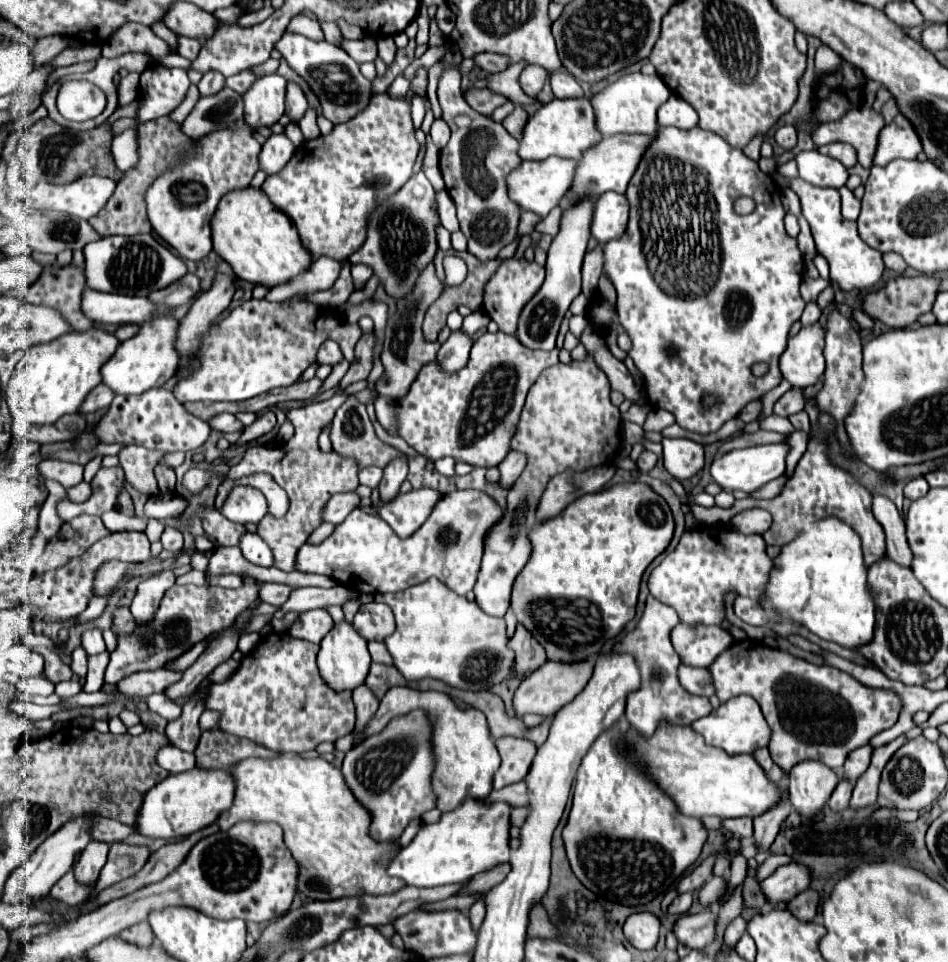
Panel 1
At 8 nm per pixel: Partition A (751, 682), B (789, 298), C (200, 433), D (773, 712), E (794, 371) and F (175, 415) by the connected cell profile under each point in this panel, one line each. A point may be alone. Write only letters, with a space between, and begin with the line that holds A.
A D
B
C F
E

